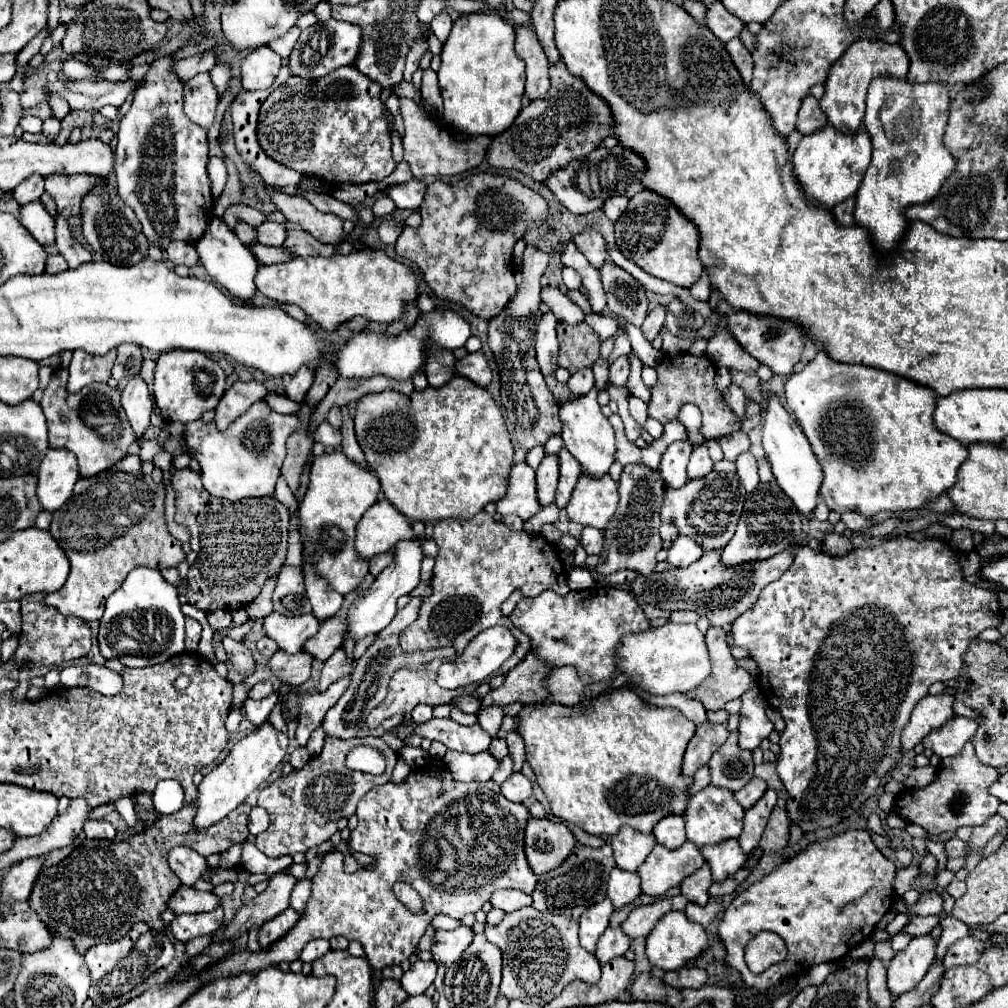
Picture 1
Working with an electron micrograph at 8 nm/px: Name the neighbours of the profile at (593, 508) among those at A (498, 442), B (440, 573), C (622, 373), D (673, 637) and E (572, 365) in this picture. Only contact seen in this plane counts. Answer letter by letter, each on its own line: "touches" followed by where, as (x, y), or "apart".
A: apart
B: apart
C: apart
D: apart
E: apart

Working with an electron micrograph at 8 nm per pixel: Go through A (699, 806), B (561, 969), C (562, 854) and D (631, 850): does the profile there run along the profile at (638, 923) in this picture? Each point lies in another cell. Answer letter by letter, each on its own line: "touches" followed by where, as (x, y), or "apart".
A: apart
B: apart
C: apart
D: apart

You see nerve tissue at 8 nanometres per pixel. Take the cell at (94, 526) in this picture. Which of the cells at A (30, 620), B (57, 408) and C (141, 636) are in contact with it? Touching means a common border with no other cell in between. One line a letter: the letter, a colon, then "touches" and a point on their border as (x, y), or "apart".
A: touches (62, 613)
B: touches (104, 470)
C: touches (122, 584)

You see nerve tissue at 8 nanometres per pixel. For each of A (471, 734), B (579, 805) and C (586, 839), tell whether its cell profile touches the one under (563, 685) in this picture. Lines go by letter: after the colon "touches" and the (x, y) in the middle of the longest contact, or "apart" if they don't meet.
A: apart
B: touches (564, 705)
C: apart

